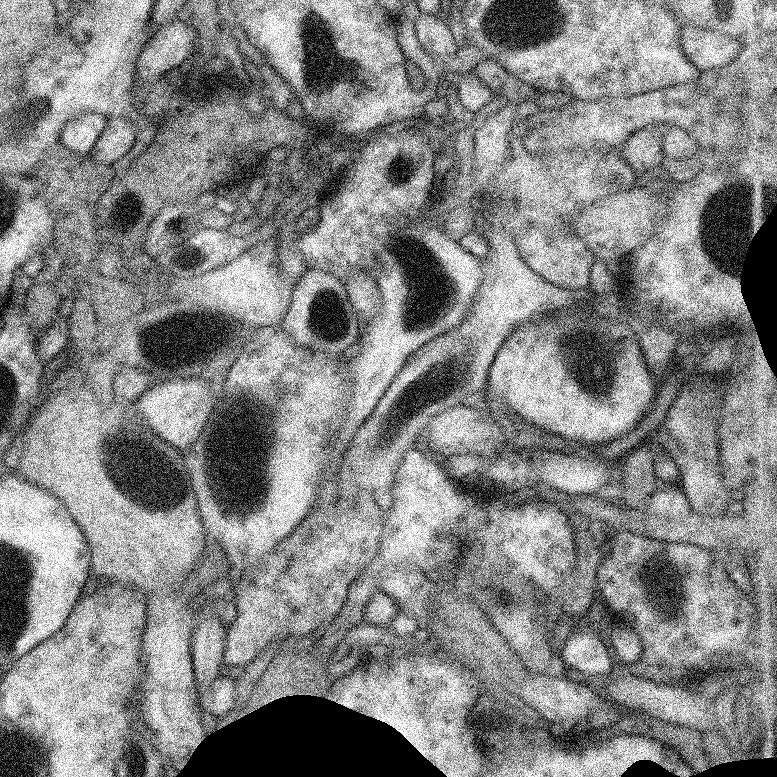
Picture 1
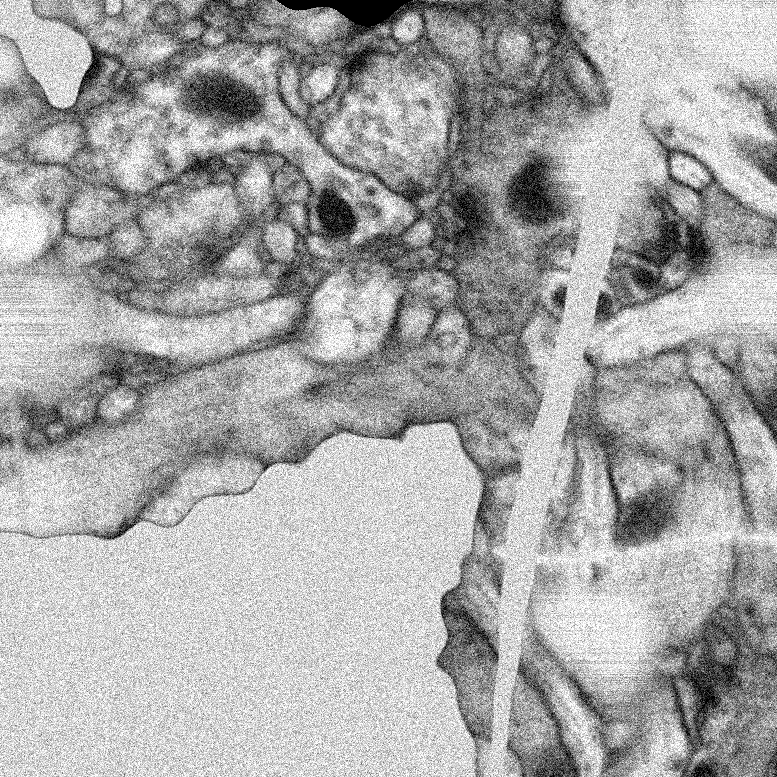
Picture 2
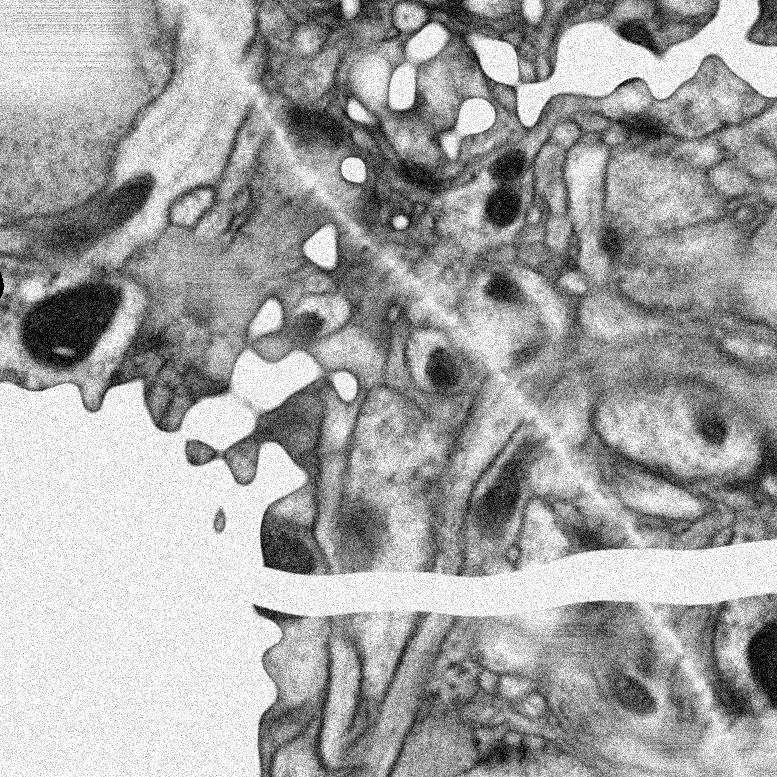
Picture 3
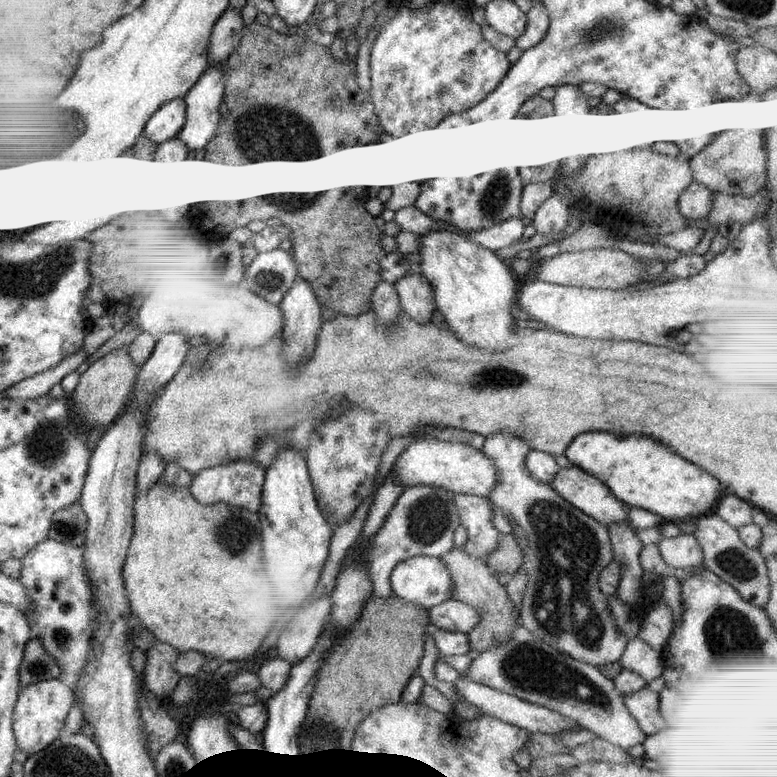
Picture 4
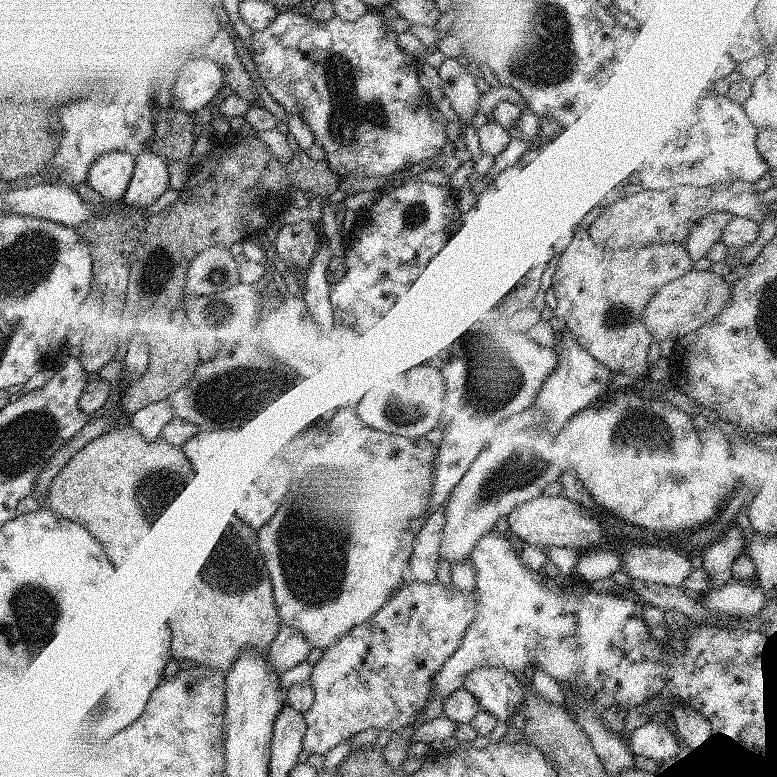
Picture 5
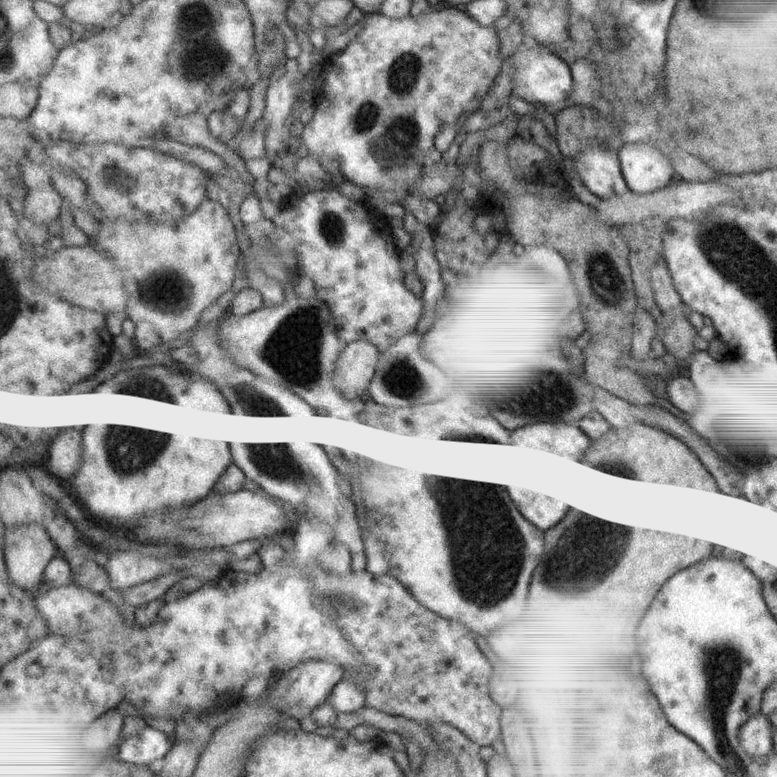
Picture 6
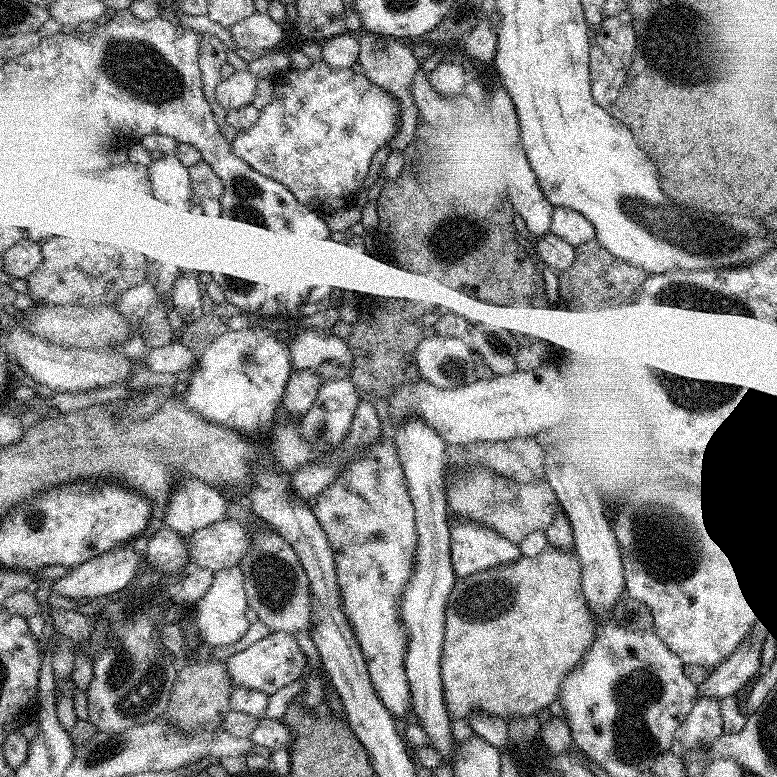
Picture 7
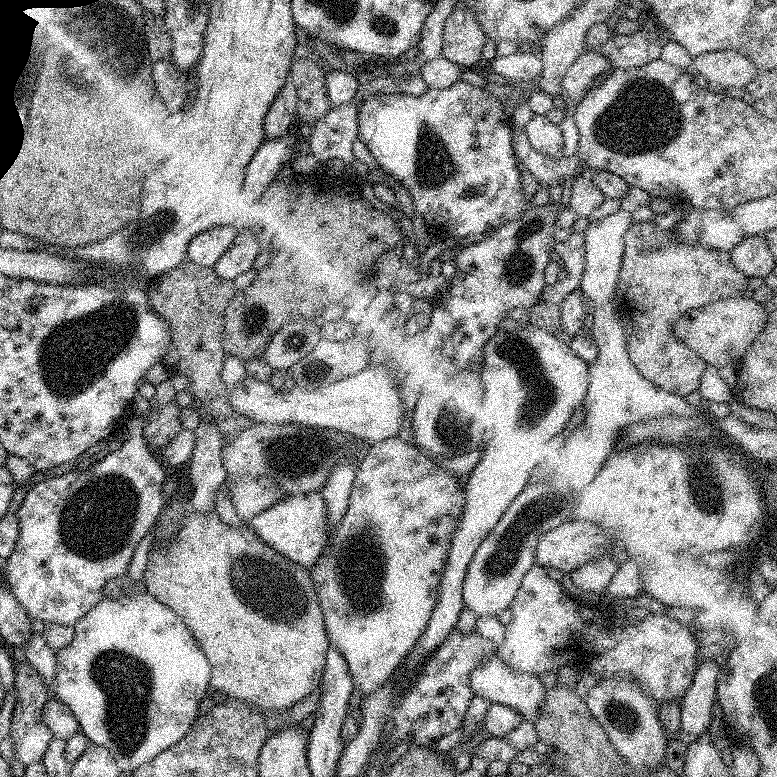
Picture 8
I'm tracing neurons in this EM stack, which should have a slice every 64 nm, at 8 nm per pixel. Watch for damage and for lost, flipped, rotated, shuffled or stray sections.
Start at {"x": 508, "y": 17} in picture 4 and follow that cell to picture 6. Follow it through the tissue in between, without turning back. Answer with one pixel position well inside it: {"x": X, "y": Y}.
{"x": 279, "y": 117}

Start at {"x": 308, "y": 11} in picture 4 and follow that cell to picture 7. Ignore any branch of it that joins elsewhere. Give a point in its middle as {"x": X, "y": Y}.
{"x": 449, "y": 79}

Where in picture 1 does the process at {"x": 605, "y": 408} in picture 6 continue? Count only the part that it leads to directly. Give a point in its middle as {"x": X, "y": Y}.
{"x": 99, "y": 379}

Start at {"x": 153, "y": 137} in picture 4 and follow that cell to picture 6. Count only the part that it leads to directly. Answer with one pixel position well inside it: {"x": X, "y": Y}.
{"x": 644, "y": 168}

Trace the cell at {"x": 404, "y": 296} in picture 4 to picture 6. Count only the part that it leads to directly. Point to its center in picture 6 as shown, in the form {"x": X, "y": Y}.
{"x": 354, "y": 368}

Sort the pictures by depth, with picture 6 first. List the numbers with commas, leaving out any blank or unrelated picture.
6, 5, 1, 8, 3, 7, 2, 4

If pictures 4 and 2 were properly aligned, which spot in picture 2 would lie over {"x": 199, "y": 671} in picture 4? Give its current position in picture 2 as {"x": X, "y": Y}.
{"x": 672, "y": 676}

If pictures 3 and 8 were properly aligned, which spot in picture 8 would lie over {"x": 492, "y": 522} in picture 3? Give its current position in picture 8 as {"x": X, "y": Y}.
{"x": 488, "y": 587}

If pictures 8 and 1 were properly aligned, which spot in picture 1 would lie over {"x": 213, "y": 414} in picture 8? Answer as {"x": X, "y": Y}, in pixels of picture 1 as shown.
{"x": 90, "y": 302}

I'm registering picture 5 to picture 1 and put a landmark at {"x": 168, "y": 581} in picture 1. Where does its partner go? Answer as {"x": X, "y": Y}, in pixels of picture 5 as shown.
{"x": 246, "y": 667}

